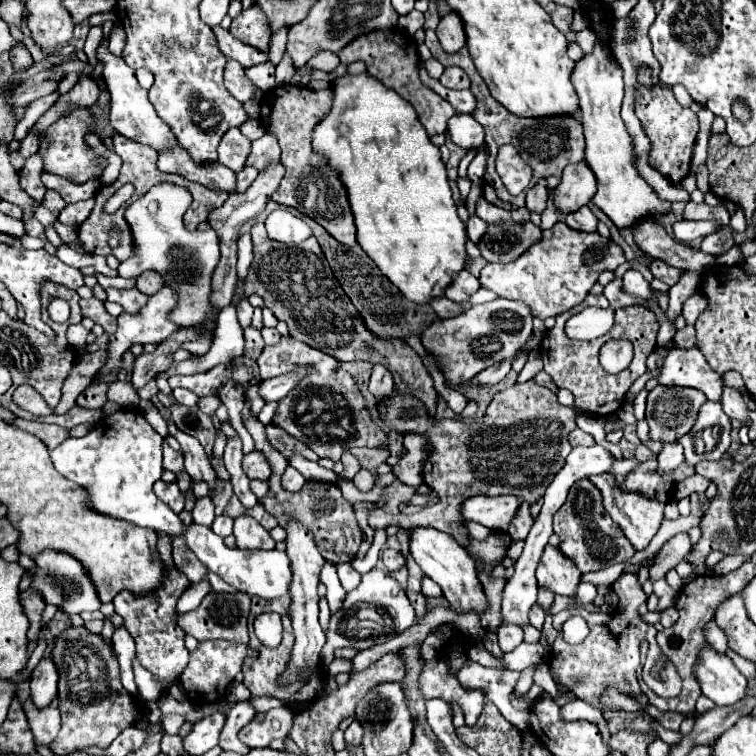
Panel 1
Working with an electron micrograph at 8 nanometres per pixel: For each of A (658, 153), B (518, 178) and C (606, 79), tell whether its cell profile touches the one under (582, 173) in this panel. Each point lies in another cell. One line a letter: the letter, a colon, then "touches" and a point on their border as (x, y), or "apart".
A: apart
B: apart
C: touches (595, 177)

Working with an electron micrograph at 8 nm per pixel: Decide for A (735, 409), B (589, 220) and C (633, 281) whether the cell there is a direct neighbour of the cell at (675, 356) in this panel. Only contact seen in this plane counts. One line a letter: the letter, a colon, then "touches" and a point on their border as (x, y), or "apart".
A: touches (721, 393)
B: apart
C: apart

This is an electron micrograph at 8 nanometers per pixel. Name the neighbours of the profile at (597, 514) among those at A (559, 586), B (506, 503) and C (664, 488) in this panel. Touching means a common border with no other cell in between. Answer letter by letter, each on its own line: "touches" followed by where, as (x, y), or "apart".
A: touches (571, 559)
B: apart
C: apart

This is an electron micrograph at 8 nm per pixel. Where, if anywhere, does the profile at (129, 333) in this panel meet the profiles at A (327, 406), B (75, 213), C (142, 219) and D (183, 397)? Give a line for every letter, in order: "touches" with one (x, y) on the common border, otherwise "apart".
A: apart
B: apart
C: touches (175, 306)
D: apart

